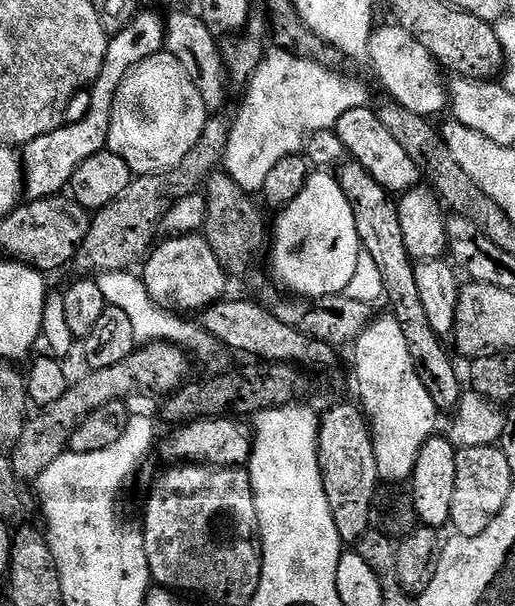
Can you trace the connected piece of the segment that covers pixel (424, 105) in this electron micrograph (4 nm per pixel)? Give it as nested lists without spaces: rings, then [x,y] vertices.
[[[378,27],[371,32],[372,44],[368,51],[372,54],[372,67],[381,85],[392,94],[389,95],[391,102],[410,109],[410,113],[427,117],[435,117],[443,107],[445,110],[450,103],[446,79],[443,79],[442,68],[426,45],[418,45],[418,41],[414,41],[414,37],[410,37],[410,33],[401,27]]]

